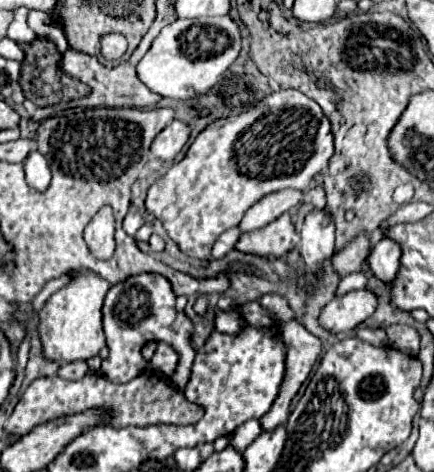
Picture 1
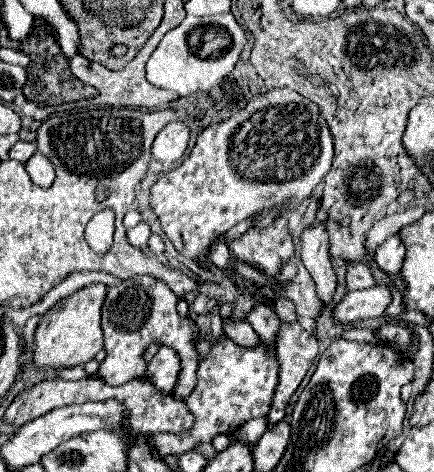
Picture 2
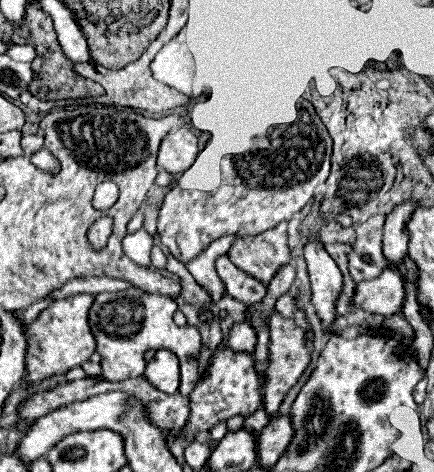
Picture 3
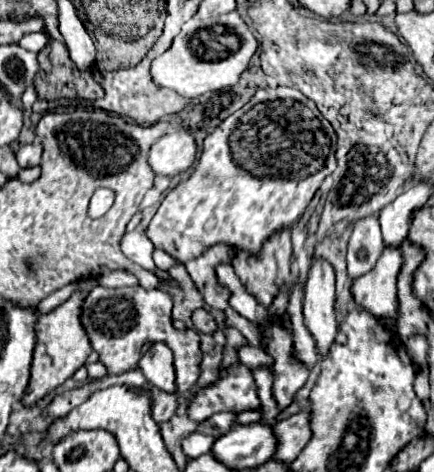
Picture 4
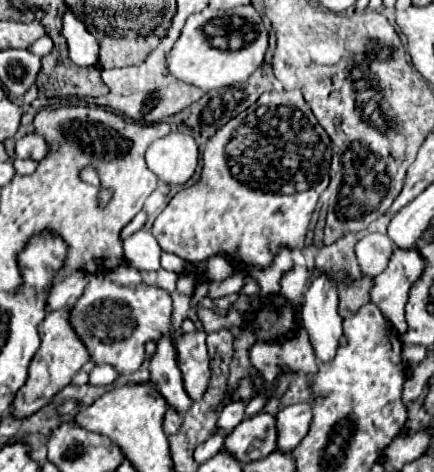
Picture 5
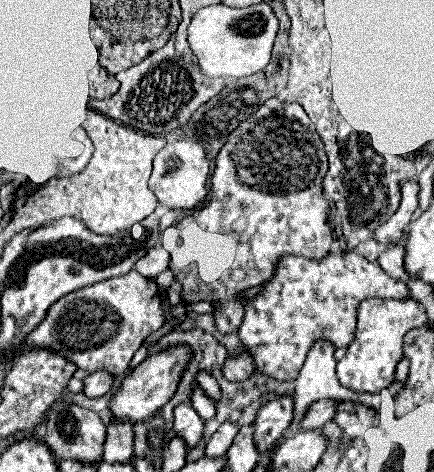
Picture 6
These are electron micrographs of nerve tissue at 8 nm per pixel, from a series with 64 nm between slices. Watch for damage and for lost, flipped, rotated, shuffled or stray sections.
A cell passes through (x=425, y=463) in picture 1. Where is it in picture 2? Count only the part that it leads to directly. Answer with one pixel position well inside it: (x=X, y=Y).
(x=424, y=456)

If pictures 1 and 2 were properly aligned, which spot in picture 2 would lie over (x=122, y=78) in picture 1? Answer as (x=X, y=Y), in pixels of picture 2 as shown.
(x=124, y=79)

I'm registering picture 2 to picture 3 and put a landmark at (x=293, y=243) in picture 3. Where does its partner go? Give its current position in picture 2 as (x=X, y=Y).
(x=293, y=248)

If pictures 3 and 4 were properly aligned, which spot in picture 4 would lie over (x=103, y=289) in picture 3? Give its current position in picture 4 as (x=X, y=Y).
(x=103, y=287)

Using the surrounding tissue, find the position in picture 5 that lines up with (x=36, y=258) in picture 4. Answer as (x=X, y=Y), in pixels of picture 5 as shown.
(x=37, y=256)

